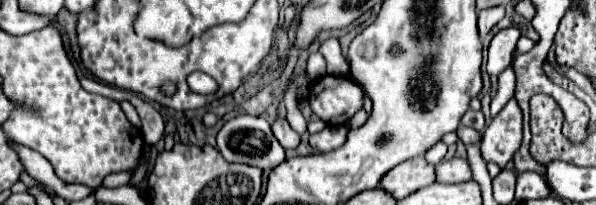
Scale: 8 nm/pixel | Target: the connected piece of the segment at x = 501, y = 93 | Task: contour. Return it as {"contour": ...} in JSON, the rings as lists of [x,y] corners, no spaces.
{"contour":[[[511,62],[509,68],[505,68],[503,74],[499,74],[497,94],[491,100],[491,118],[497,116],[497,112],[507,104],[507,100],[511,100],[513,90],[515,90],[515,72],[513,72],[513,62]]]}

